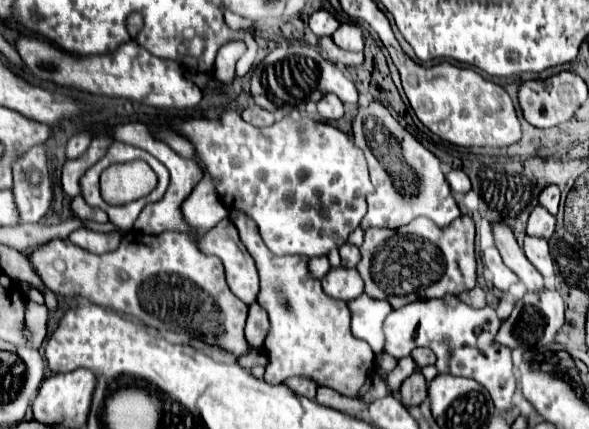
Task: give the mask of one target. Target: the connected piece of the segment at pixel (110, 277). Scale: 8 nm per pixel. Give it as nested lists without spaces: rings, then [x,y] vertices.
[[[128,231],[122,235],[120,247],[104,255],[90,253],[70,239],[52,239],[30,255],[30,263],[44,285],[56,294],[84,297],[100,307],[132,315],[160,331],[178,327],[194,339],[232,353],[236,359],[250,351],[244,339],[248,305],[228,289],[222,261],[200,253],[196,243],[184,233],[146,235]]]

